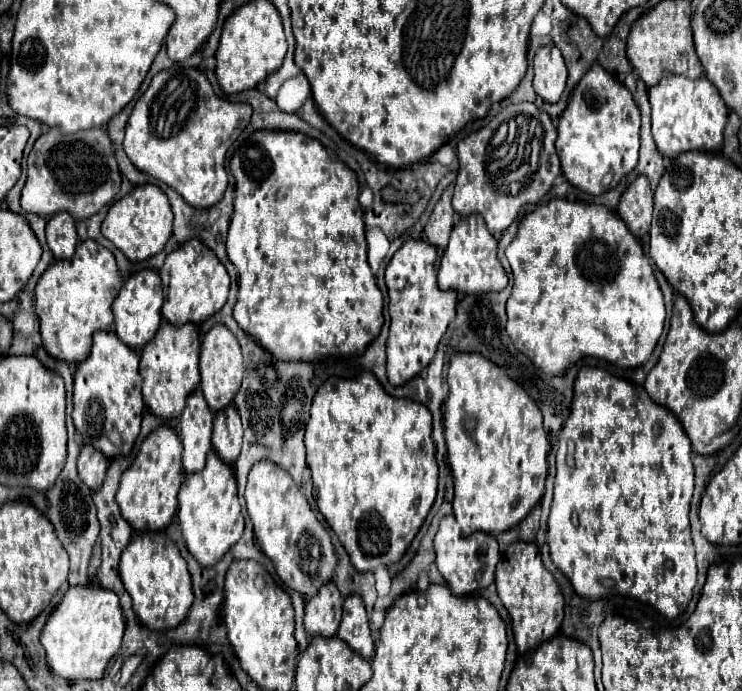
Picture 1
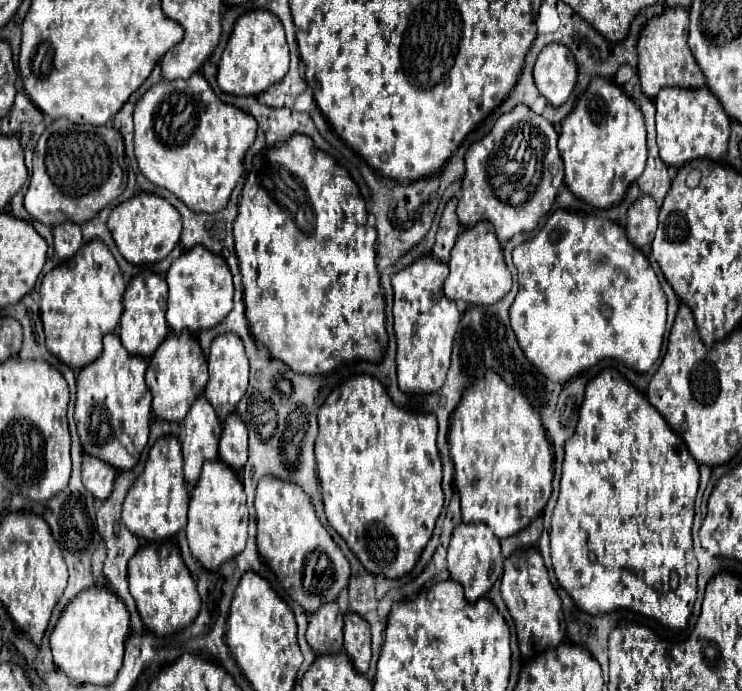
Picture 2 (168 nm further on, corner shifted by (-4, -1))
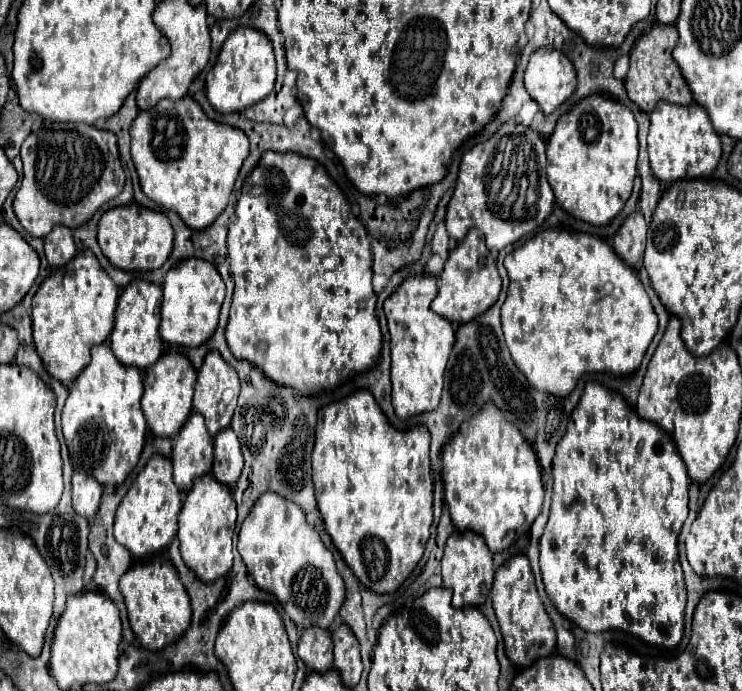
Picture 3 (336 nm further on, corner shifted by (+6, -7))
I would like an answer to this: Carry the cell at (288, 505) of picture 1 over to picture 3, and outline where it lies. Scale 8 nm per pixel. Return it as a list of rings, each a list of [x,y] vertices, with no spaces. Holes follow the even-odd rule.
[[[266,492],[260,496],[250,512],[250,516],[242,522],[242,528],[238,532],[238,552],[254,578],[256,586],[260,590],[266,590],[278,598],[284,612],[290,616],[290,620],[300,628],[320,626],[328,630],[338,616],[338,610],[344,602],[344,580],[340,578],[332,552],[322,544],[320,534],[306,522],[304,512],[292,504],[290,500],[284,500],[282,496],[276,496],[276,492]]]

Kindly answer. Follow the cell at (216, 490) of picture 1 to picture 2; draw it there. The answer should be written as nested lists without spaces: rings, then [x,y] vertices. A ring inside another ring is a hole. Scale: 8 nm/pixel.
[[[222,460],[206,462],[206,466],[202,466],[198,484],[194,486],[190,496],[186,526],[190,552],[206,570],[216,570],[222,562],[238,556],[244,550],[248,538],[246,528],[248,528],[246,494],[236,472],[230,470],[230,466],[226,466]]]

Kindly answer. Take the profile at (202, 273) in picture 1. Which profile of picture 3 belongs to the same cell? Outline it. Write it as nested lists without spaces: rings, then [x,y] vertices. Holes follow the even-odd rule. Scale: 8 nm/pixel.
[[[198,258],[182,260],[166,274],[162,290],[164,290],[162,320],[160,320],[162,340],[184,348],[196,348],[206,340],[210,340],[212,332],[218,326],[218,314],[226,294],[226,286],[216,268]]]

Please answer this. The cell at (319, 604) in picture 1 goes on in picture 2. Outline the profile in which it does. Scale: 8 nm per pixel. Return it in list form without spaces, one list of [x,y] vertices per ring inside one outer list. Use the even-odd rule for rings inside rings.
[[[326,602],[312,616],[306,630],[306,640],[316,654],[342,652],[342,618],[338,602]]]

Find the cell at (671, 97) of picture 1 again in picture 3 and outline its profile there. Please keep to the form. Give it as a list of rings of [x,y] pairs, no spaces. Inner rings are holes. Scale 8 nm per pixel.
[[[660,102],[650,114],[650,132],[648,132],[648,154],[650,168],[660,182],[676,180],[698,180],[710,178],[718,166],[722,148],[720,136],[716,134],[706,110],[698,104],[680,108],[676,104]]]

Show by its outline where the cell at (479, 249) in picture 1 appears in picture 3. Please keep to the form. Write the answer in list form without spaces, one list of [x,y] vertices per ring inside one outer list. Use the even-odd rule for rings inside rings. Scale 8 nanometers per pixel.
[[[472,228],[466,238],[458,242],[454,250],[450,250],[450,256],[438,280],[438,298],[432,302],[432,310],[450,322],[466,324],[468,320],[484,314],[498,300],[500,288],[502,280],[496,270],[494,254],[484,246],[482,232]]]

